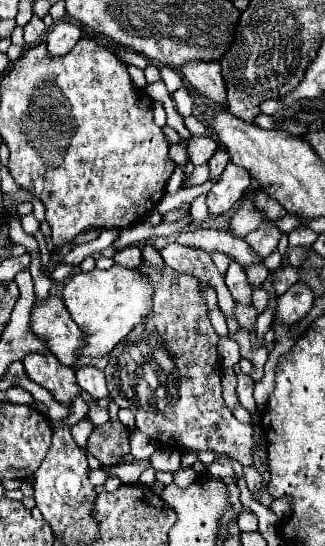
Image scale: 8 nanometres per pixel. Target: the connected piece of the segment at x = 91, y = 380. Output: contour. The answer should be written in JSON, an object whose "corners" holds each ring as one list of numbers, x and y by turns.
{"corners":[[80,367,76,369,76,377,78,377,78,385,90,393,96,401,102,397,108,397,108,389,106,389,106,379,104,373,96,367]]}

